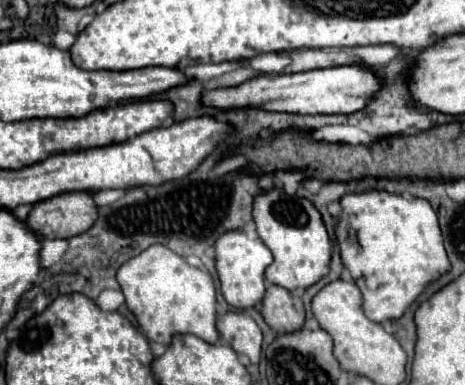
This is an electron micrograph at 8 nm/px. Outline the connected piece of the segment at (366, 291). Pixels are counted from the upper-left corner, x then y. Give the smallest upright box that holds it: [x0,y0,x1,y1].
[334,191,448,321]

